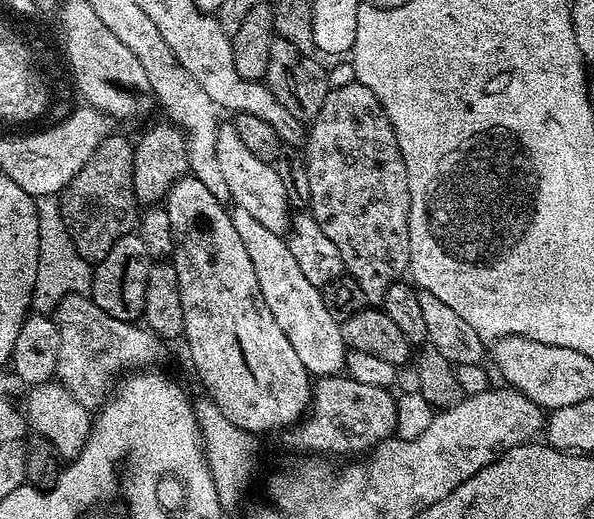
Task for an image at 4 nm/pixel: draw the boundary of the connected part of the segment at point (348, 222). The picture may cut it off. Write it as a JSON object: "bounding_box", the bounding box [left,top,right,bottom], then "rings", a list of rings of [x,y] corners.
{"bounding_box":[303,82,411,305],"rings":[[[350,82],[330,87],[319,110],[307,128],[304,141],[303,167],[310,186],[308,211],[319,222],[323,234],[335,242],[339,258],[343,258],[345,272],[359,282],[366,305],[384,301],[387,286],[398,283],[409,266],[409,211],[411,194],[407,182],[407,166],[397,145],[395,130],[375,94],[367,86]]]}

